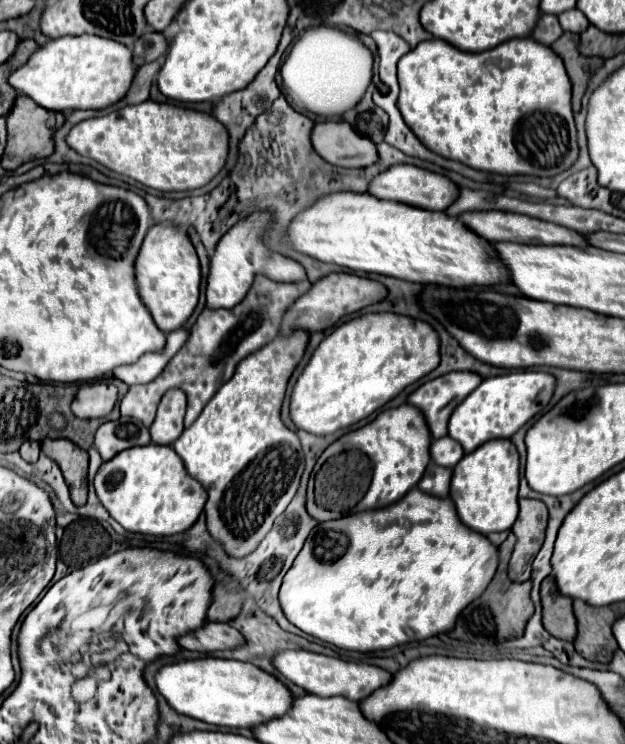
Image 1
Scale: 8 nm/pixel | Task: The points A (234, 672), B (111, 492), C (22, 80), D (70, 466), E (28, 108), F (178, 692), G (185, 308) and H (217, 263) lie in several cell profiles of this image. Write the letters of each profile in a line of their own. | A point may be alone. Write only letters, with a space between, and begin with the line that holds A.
A F
B
C
D
E
G
H

